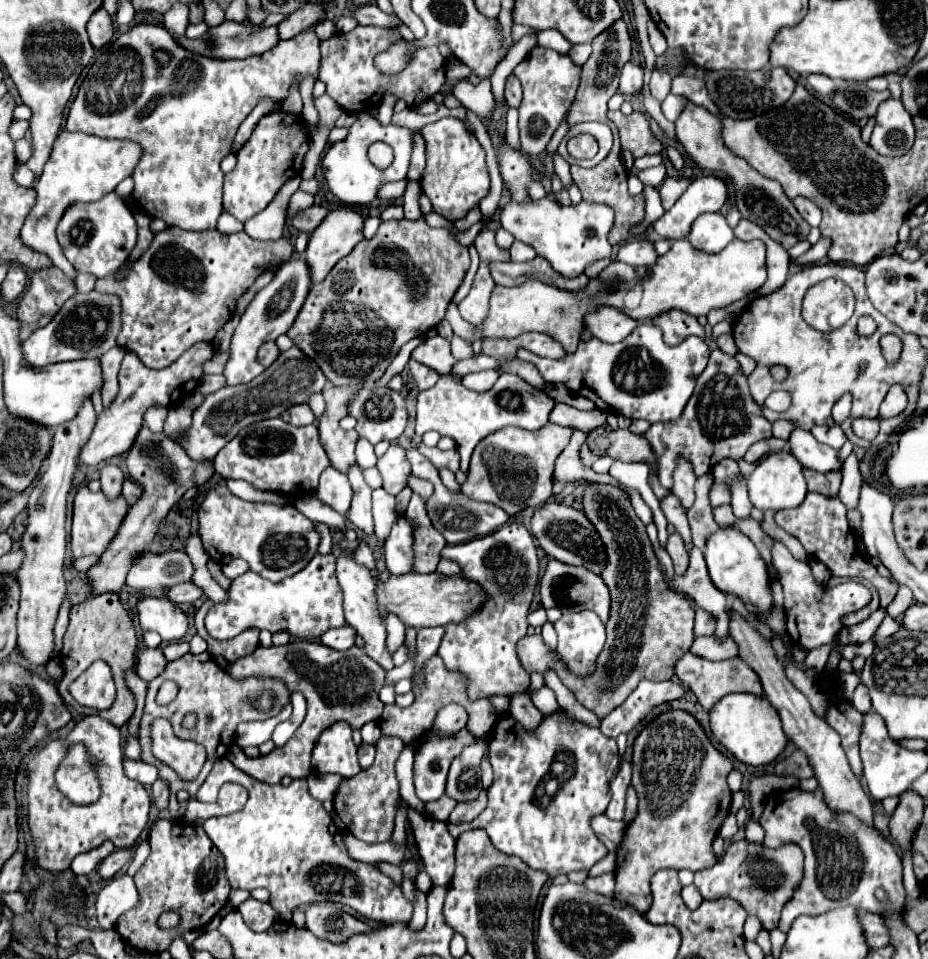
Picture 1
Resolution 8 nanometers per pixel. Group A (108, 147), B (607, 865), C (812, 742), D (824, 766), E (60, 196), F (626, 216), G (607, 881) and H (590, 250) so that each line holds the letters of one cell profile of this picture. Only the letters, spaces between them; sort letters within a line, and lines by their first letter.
A E
B
C D
F
G
H

